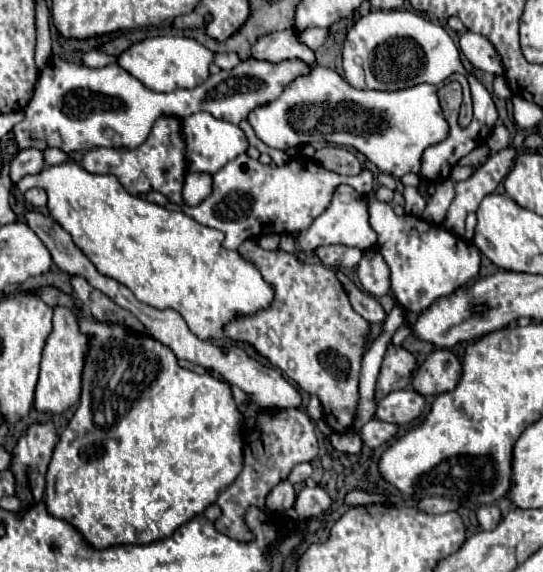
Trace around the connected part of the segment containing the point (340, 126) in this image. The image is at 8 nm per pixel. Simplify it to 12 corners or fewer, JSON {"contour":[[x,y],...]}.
{"contour":[[296,30],[252,58],[308,72],[248,114],[276,150],[352,146],[380,172],[418,174],[448,138],[438,86],[352,88]]}

